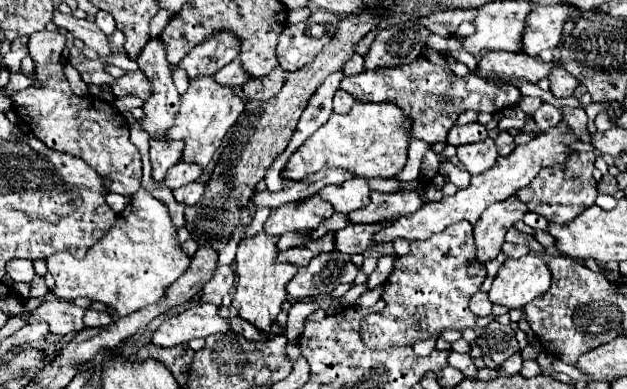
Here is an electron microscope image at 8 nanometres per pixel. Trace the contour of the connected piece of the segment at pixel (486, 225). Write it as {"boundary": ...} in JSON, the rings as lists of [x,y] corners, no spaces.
{"boundary":[[[516,195],[490,205],[474,225],[478,261],[486,263],[488,259],[494,259],[500,253],[508,229],[512,229],[516,221],[522,221],[526,213],[528,207],[522,205]]]}

